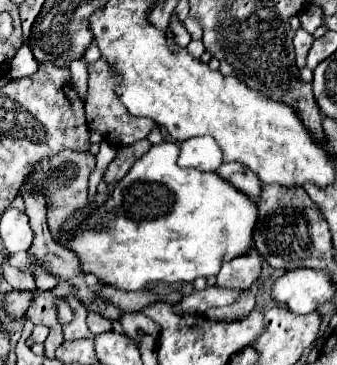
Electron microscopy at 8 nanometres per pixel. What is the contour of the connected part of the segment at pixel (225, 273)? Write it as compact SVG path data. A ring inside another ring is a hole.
M251 250L249 254L229 260L221 266L221 272L217 274L217 286L247 290L259 278L259 274L261 274L261 260L257 250Z

